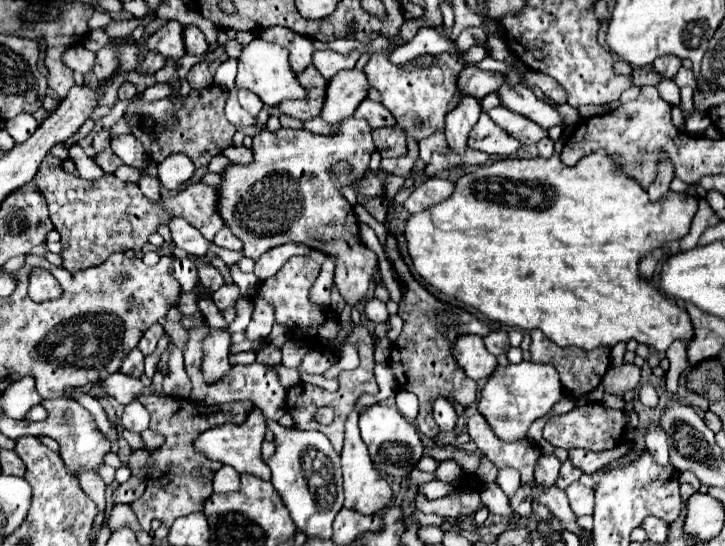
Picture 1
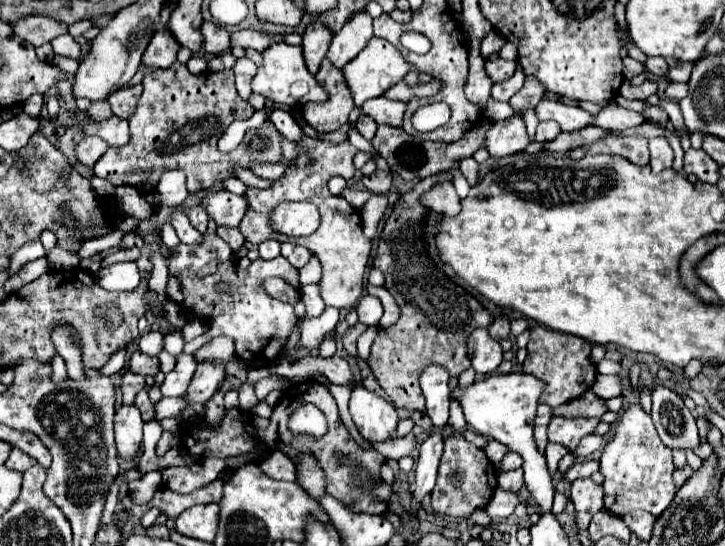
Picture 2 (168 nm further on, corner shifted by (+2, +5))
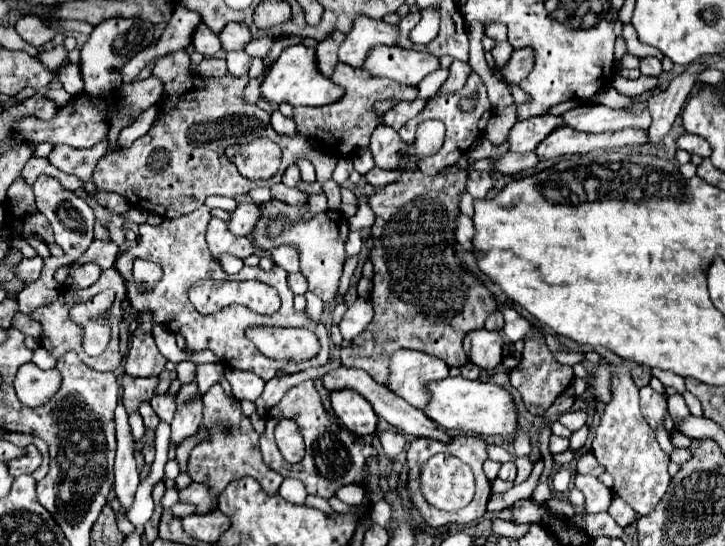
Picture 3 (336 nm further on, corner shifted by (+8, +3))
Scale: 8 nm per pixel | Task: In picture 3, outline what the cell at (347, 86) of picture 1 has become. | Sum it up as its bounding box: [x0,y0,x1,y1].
[362,45,438,87]

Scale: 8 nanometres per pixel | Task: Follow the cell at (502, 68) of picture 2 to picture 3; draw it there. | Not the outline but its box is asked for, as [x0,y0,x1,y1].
[498,49,532,83]

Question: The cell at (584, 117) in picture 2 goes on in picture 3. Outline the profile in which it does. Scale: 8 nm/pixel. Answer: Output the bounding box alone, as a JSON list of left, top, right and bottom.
[560,105,650,135]

